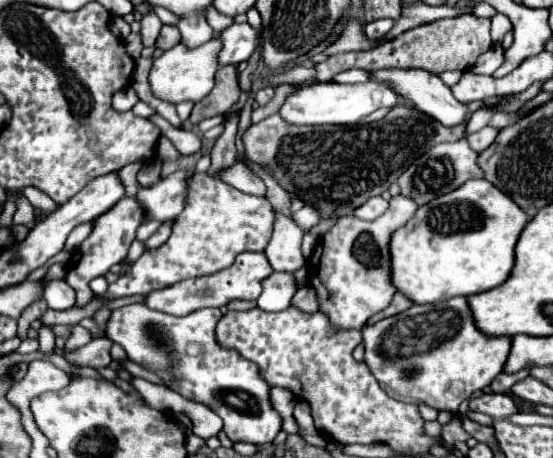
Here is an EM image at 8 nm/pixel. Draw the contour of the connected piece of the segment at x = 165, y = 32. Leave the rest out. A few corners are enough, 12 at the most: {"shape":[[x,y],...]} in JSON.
{"shape":[[162,26],[156,48],[170,50],[180,42],[176,26]]}

